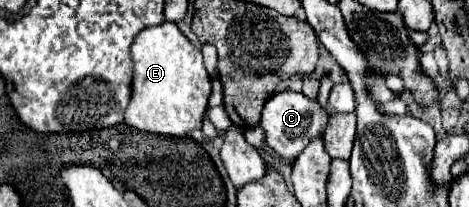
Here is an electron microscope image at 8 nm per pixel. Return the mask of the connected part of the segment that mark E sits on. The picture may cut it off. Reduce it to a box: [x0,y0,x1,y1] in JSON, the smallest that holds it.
[125,22,211,138]

